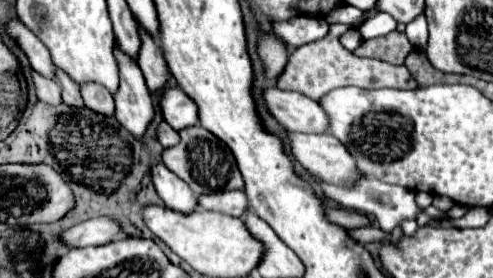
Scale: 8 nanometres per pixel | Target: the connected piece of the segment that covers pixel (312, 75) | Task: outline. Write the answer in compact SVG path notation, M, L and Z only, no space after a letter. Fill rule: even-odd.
M332 24L330 25L330 33L324 39L318 39L318 41L298 47L290 55L284 73L278 77L278 87L286 89L286 91L304 93L306 97L312 97L316 101L320 101L332 89L348 87L348 85L362 87L362 89L382 89L382 87L416 89L418 87L414 77L408 73L406 65L390 65L380 59L348 55L348 51L340 45L339 38L350 29L352 27L348 25Z

